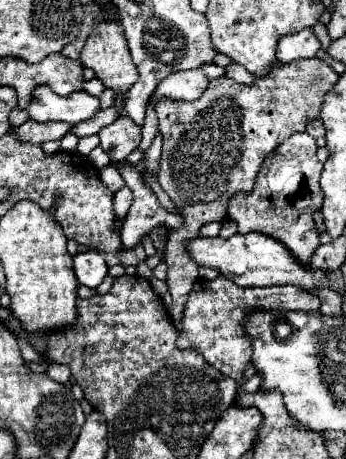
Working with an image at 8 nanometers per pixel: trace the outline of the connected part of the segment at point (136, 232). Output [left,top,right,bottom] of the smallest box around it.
[120,167,182,249]

